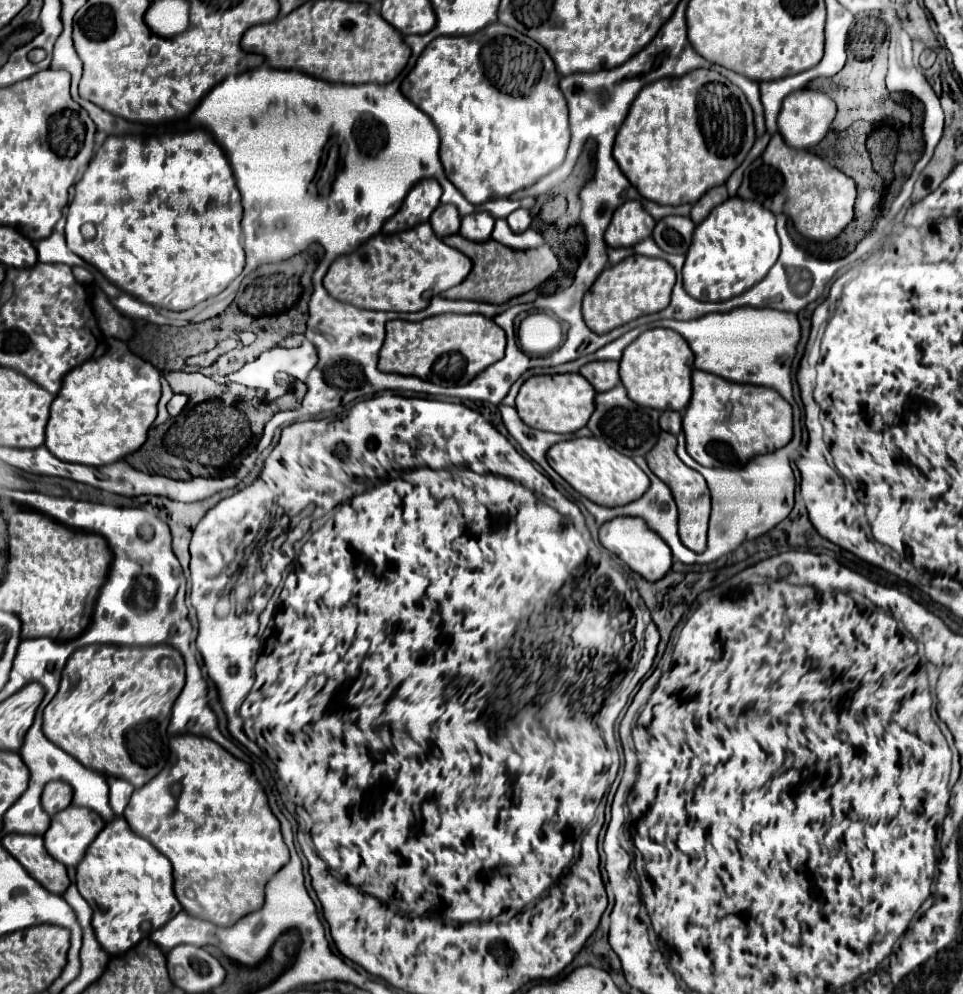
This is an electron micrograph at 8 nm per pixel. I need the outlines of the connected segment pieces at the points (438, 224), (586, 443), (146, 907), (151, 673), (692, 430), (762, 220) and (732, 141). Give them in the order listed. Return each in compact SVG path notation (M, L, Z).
M439 205L431 219L429 219L433 231L439 235L439 237L445 237L445 235L453 235L459 231L461 227L461 215L459 211L453 207L453 205Z
M577 437L571 441L557 443L547 453L547 461L575 491L579 491L583 497L597 505L627 505L639 499L649 487L649 477L637 467L631 457L615 451L613 447L595 437Z
M125 817L107 823L91 843L77 867L75 885L91 905L97 941L111 957L123 955L181 911L173 893L171 863L147 839L135 835Z
M87 645L77 649L63 669L61 687L43 711L45 737L75 757L81 765L103 775L127 779L135 789L151 781L169 759L167 725L171 707L185 687L183 657L171 645L153 647L119 647L119 645Z
M693 371L693 395L683 415L687 453L703 467L739 469L751 457L777 451L793 437L791 405L769 387L729 383L705 371Z
M731 197L723 201L719 207L715 207L711 215L695 227L693 243L687 251L687 259L683 265L683 287L691 297L699 301L727 301L759 283L767 275L767 271L775 265L777 257L779 257L779 237L775 231L775 215L767 211L761 203Z
M695 69L683 77L659 79L643 87L643 91L631 103L629 115L617 133L613 157L623 169L625 177L645 199L659 205L683 205L697 203L707 189L723 185L725 179L743 163L753 143L753 111L743 91L717 71Z

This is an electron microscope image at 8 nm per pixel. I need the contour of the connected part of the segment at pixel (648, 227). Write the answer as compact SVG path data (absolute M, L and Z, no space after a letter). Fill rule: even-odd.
M627 201L615 211L611 225L605 231L609 247L631 247L651 235L655 219L643 209L639 201Z

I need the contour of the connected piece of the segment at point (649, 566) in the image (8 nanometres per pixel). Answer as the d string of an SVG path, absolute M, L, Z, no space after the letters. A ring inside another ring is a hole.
M619 517L603 523L599 529L599 541L607 551L617 555L647 581L657 581L665 577L665 573L671 569L671 549L639 517Z

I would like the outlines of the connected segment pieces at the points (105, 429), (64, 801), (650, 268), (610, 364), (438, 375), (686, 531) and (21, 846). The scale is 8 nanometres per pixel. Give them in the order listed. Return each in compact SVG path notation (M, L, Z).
M115 338L108 339L108 351L93 361L69 371L63 379L63 387L51 405L51 419L45 431L45 447L63 461L103 467L111 465L125 455L137 451L145 439L151 423L157 417L157 403L161 397L161 373L149 361L143 361L129 351L126 342Z
M51 781L45 785L43 791L43 809L49 815L55 815L63 809L67 809L73 801L73 787L65 781Z
M629 255L621 263L607 267L583 297L583 321L593 333L609 333L641 315L667 307L675 285L675 269L663 261L643 255Z
M593 361L581 367L585 379L595 387L595 391L609 391L619 383L619 361Z
M443 313L419 323L389 321L379 355L379 371L415 375L435 385L465 385L505 355L505 331L485 315Z
M661 433L655 447L645 455L649 469L673 491L677 509L679 509L679 537L685 547L689 547L695 553L703 553L707 547L707 531L709 523L709 511L711 511L711 497L707 481L701 473L695 469L689 469L675 453L677 439L671 433Z
M9 833L1 839L1 843L47 891L61 895L69 887L71 881L65 865L57 859L51 859L41 835Z

